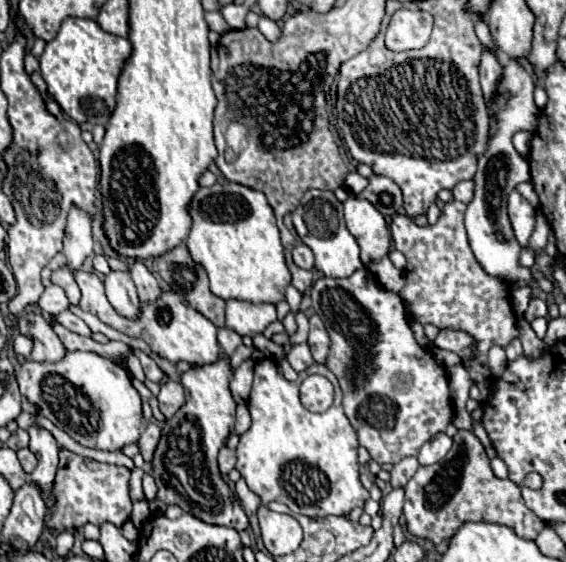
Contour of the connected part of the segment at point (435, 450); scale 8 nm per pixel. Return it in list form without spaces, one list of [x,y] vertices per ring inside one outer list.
[[[436,434],[430,442],[426,442],[426,446],[422,446],[420,454],[418,454],[418,462],[422,466],[428,466],[428,464],[436,464],[440,462],[448,450],[452,446],[452,438],[446,436],[446,434]]]

